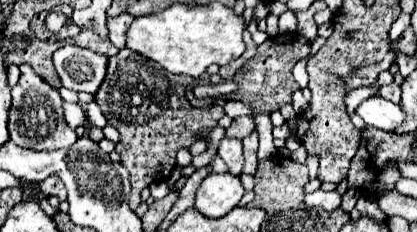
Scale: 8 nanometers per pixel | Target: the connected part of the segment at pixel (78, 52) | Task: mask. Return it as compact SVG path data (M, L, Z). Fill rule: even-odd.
M62 46L54 52L54 68L62 80L62 86L96 94L106 76L106 56L80 46Z

